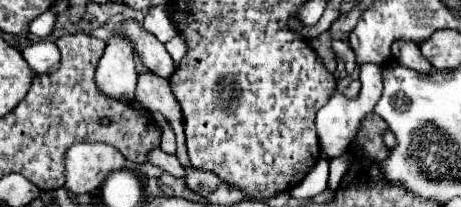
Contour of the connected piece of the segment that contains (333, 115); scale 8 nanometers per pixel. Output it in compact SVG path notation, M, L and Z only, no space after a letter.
M363 65L361 69L361 93L357 99L347 99L341 91L335 89L335 93L329 97L329 101L317 111L317 133L319 133L319 143L321 149L329 155L329 157L337 157L341 155L349 143L355 139L357 131L359 131L359 123L361 119L373 111L373 107L377 105L379 97L381 97L381 67L377 65Z

